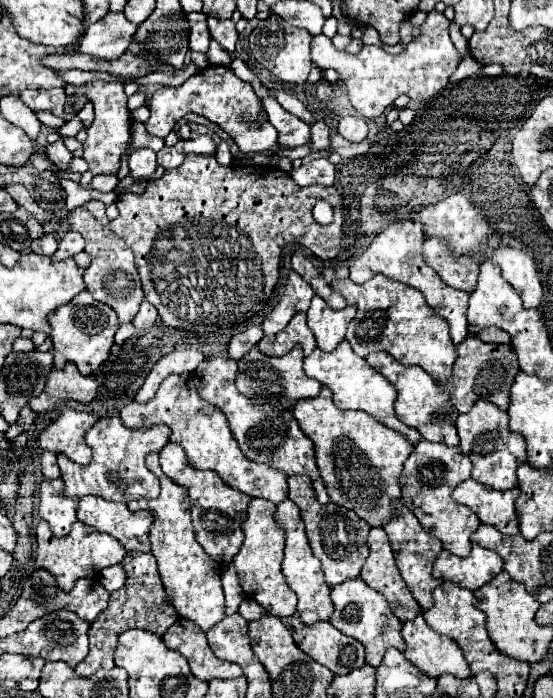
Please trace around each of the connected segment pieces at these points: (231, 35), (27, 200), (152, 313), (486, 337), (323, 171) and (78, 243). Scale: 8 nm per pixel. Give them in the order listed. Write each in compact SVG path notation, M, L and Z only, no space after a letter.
M207 18L207 26L209 26L209 32L211 32L211 38L217 40L227 52L233 52L235 50L235 42L237 42L237 28L235 28L235 22L229 18L229 20L217 20L217 18Z
M9 184L5 190L7 190L7 192L11 194L11 198L13 198L19 206L23 206L35 220L39 220L39 222L45 220L43 208L39 208L39 204L35 204L35 200L31 200L31 194L27 192L27 188L23 188L21 184Z
M145 300L141 304L141 310L137 312L137 316L133 318L133 326L139 328L139 330L145 330L145 328L151 328L155 322L157 322L157 310L155 310L153 304L149 304Z
M489 326L489 328L483 328L479 332L475 332L477 338L481 338L483 342L495 342L495 344L509 344L511 338L507 332L503 332L501 328L495 328L495 326Z
M315 156L315 158L305 160L299 168L295 168L291 172L291 178L299 186L311 186L311 184L331 186L335 180L335 166L327 158Z
M67 232L67 234L61 238L59 248L57 248L57 252L51 256L51 260L59 262L59 260L73 258L75 254L83 252L83 248L85 248L85 240L83 240L83 236L81 236L79 232Z

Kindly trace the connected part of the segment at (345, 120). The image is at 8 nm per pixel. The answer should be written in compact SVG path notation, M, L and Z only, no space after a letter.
M341 116L339 118L339 134L349 142L361 142L367 136L367 122L357 116Z

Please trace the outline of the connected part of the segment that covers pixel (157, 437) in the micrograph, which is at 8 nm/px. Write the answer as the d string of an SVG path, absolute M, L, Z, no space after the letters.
M101 418L87 432L87 444L93 448L93 460L87 466L73 464L67 456L59 454L61 478L65 482L65 496L79 500L81 496L93 494L113 502L131 502L135 498L157 498L159 496L159 480L147 470L145 456L149 452L161 450L169 442L171 430L165 424L153 426L149 430L131 430L125 428L121 418Z

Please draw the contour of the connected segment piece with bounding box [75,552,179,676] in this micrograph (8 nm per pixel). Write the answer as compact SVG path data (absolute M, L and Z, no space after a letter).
M127 552L121 560L121 566L127 574L123 588L111 592L111 600L107 610L89 626L89 654L87 658L75 666L79 676L91 676L97 670L111 670L115 666L113 656L117 648L119 636L129 628L143 628L153 632L155 636L163 636L165 630L179 618L173 604L167 600L165 588L161 584L157 572L157 560L151 552Z

